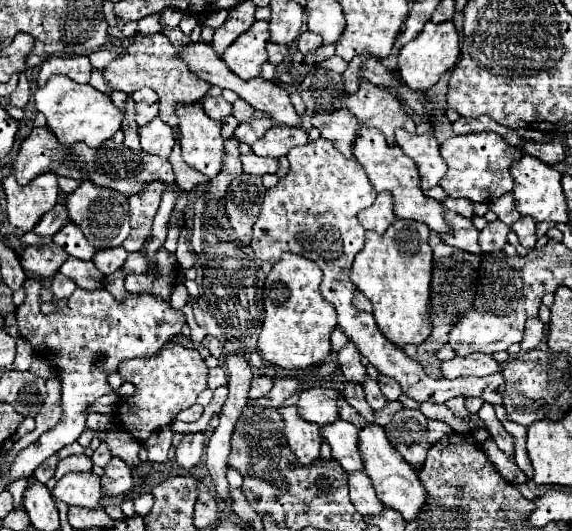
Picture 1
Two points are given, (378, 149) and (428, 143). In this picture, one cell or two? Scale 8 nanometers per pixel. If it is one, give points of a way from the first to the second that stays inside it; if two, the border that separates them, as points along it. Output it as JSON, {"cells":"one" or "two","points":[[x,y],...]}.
{"cells":"two","points":[[396,144],[399,145],[399,147],[401,147],[401,149],[415,162],[415,165],[419,170],[419,175],[421,178],[421,189],[424,192]]}

